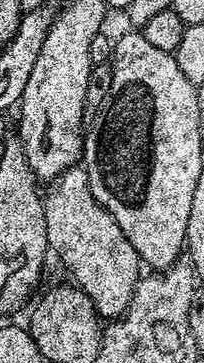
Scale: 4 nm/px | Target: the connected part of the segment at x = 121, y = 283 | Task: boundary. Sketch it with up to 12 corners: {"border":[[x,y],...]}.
{"border":[[85,168],[44,197],[49,252],[121,317],[140,280],[136,247],[96,203]]}

